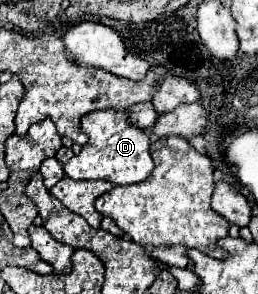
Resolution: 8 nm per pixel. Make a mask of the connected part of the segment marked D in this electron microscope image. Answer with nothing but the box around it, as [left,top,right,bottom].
[63,111,153,185]

